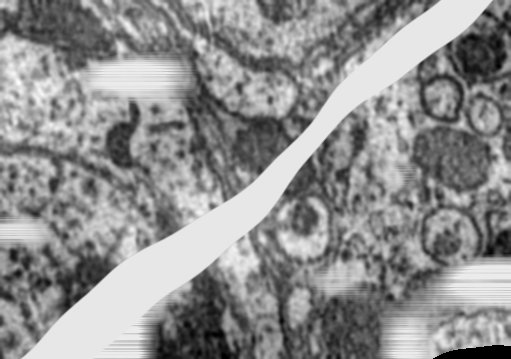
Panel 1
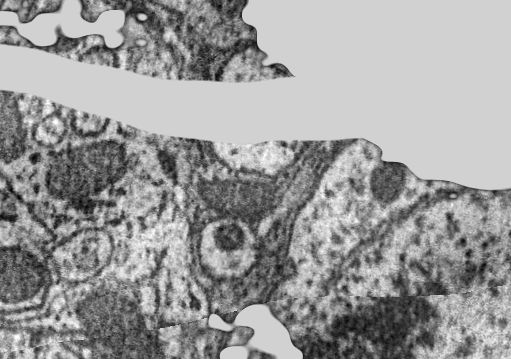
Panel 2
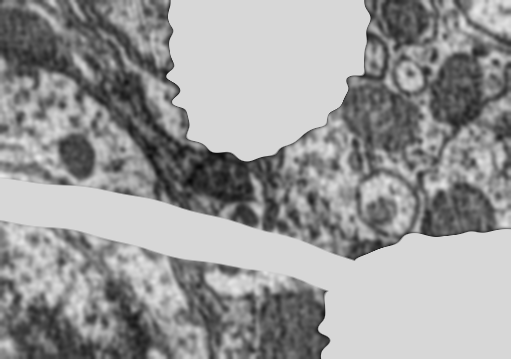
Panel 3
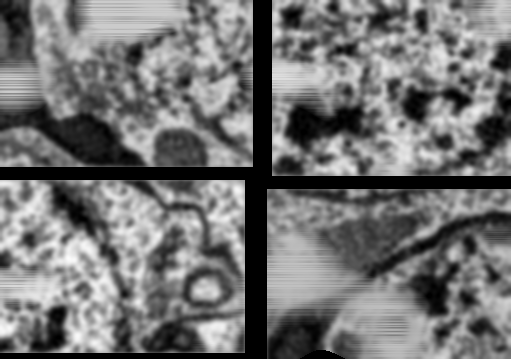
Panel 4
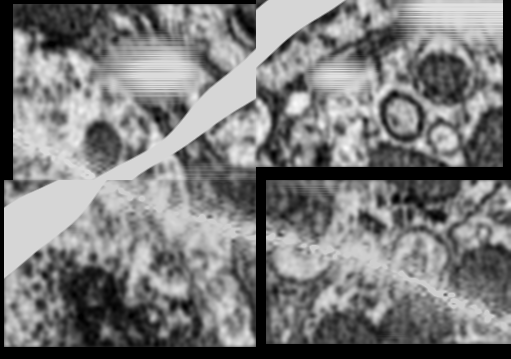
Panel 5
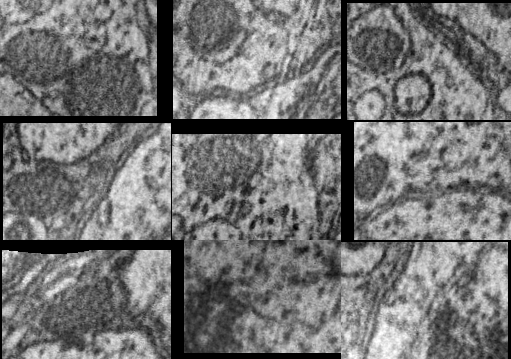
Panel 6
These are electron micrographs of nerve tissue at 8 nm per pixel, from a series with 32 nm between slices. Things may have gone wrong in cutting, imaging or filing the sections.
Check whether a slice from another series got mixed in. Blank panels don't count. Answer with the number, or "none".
4

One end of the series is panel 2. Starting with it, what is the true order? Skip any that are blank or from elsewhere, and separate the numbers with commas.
2, 5, 6, 3, 1

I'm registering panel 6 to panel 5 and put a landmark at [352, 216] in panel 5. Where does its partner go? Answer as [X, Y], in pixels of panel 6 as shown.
[294, 208]

